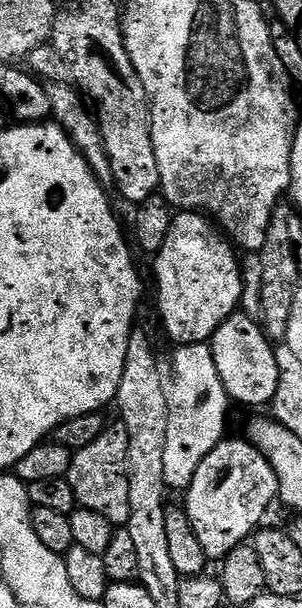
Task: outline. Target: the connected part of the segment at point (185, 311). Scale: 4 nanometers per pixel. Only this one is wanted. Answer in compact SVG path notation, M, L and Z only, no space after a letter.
M179 210L177 214L175 214L174 220L172 221L172 229L168 229L168 238L164 241L162 248L156 252L155 259L158 260L154 263L156 279L158 281L158 315L162 318L162 325L166 329L167 333L175 339L175 344L205 343L213 340L216 329L220 329L220 325L224 325L224 321L229 317L229 315L233 315L239 310L242 301L243 271L240 266L239 256L237 255L236 257L234 254L236 254L235 248L231 246L225 238L223 238L220 234L219 228L215 226L215 224L211 222L205 214L196 211L184 210Z

